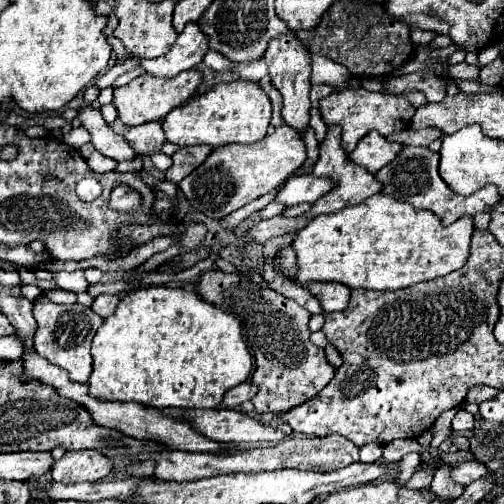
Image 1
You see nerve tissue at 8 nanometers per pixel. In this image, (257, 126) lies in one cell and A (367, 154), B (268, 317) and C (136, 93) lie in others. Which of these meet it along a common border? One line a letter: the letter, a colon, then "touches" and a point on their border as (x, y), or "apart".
A: apart
B: apart
C: touches (177, 107)

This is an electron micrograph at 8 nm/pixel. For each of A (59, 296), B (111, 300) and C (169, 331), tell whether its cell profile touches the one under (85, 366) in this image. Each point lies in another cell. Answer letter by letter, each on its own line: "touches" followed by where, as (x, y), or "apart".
A: touches (57, 303)
B: touches (96, 313)
C: touches (90, 350)

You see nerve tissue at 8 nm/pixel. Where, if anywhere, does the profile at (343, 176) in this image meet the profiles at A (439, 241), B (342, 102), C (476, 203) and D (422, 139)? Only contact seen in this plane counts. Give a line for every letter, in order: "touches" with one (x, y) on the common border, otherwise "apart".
A: touches (344, 207)
B: touches (340, 138)
C: touches (379, 181)
D: apart

